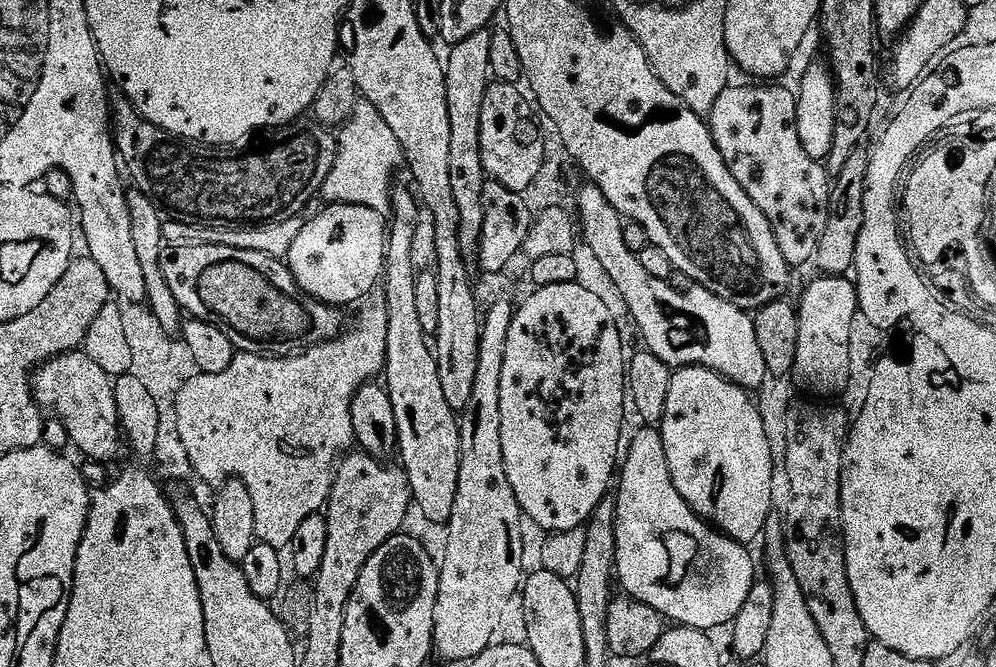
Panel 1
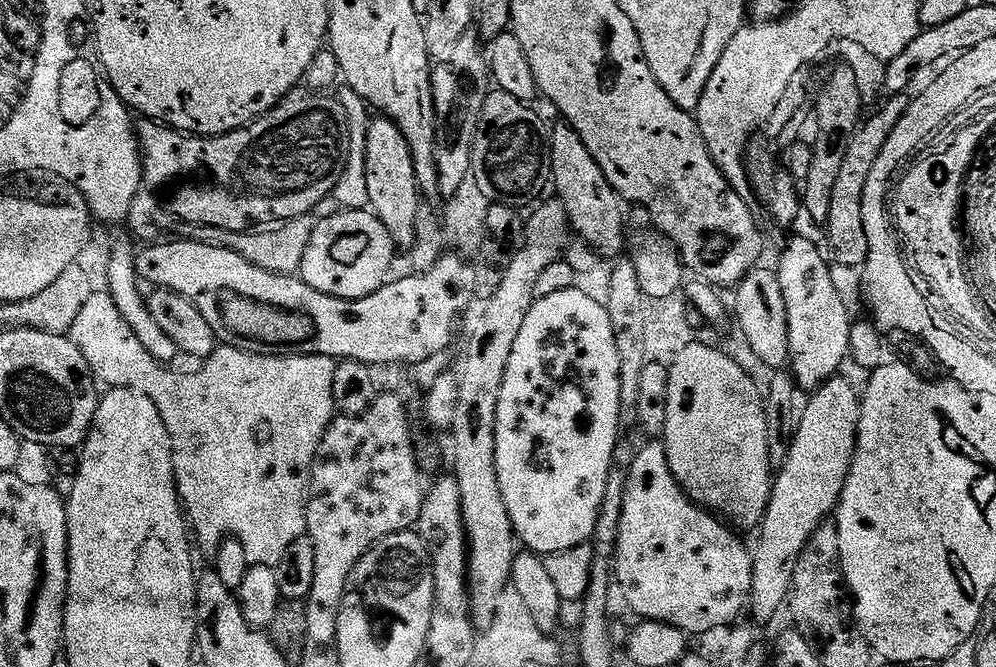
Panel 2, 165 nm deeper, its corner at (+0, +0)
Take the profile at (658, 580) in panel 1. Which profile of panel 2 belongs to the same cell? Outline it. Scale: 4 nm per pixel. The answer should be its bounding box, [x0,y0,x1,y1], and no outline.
[615,443,752,634]

